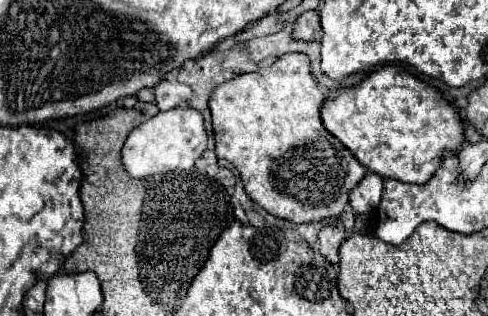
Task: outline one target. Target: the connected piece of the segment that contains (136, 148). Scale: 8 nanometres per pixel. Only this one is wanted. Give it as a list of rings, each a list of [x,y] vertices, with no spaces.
[[[179,106],[167,112],[159,112],[157,116],[131,130],[121,148],[121,162],[127,174],[133,178],[147,178],[171,170],[191,170],[195,160],[203,154],[205,146],[207,134],[203,126],[203,116],[195,108]]]

